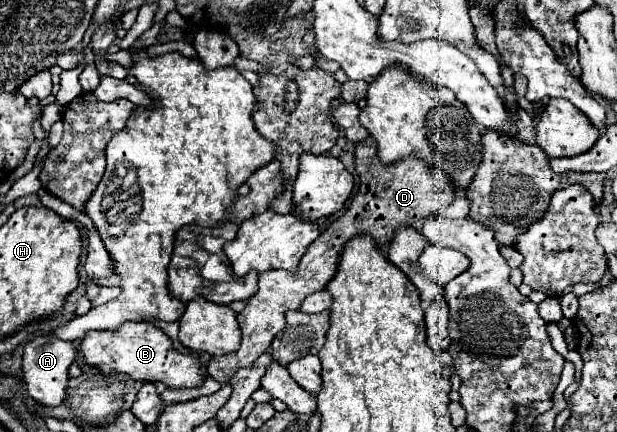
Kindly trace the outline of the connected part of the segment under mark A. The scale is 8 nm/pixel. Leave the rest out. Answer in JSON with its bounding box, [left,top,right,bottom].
[22,336,76,406]

